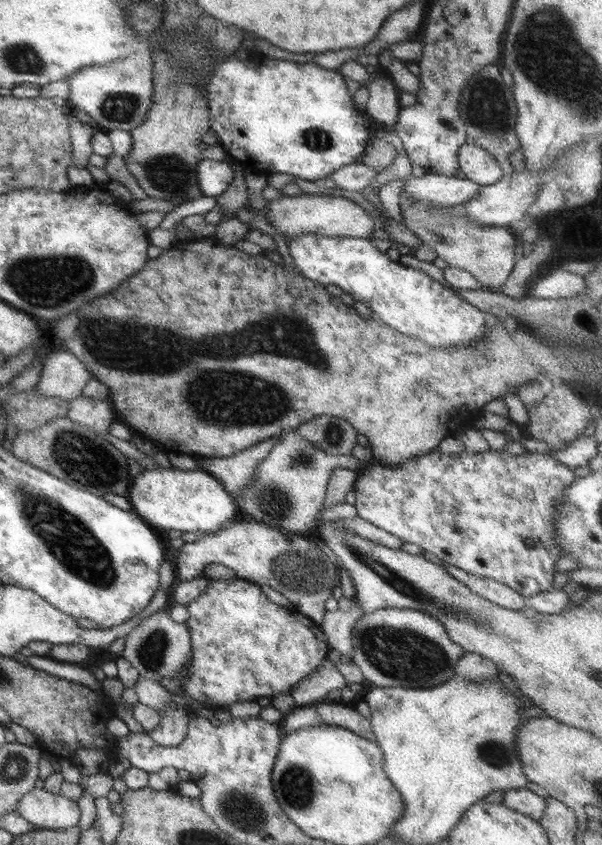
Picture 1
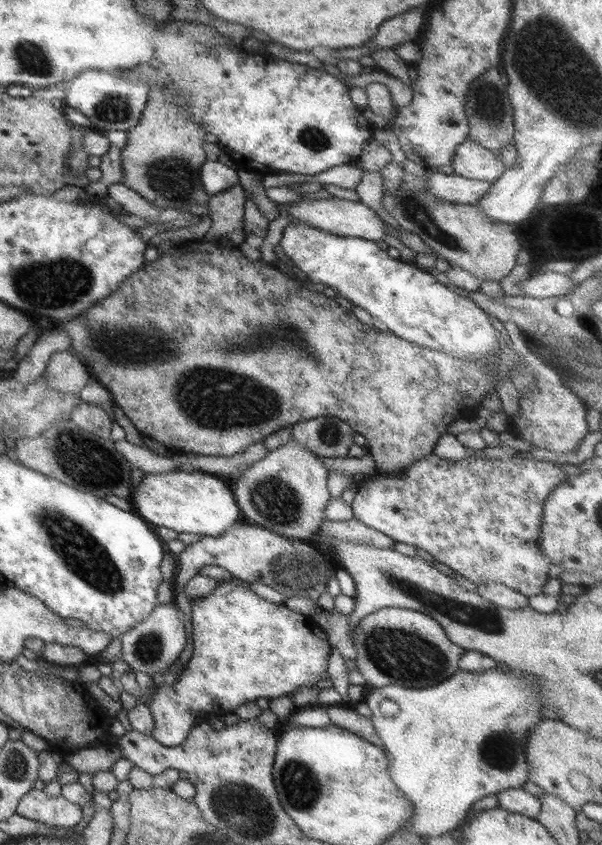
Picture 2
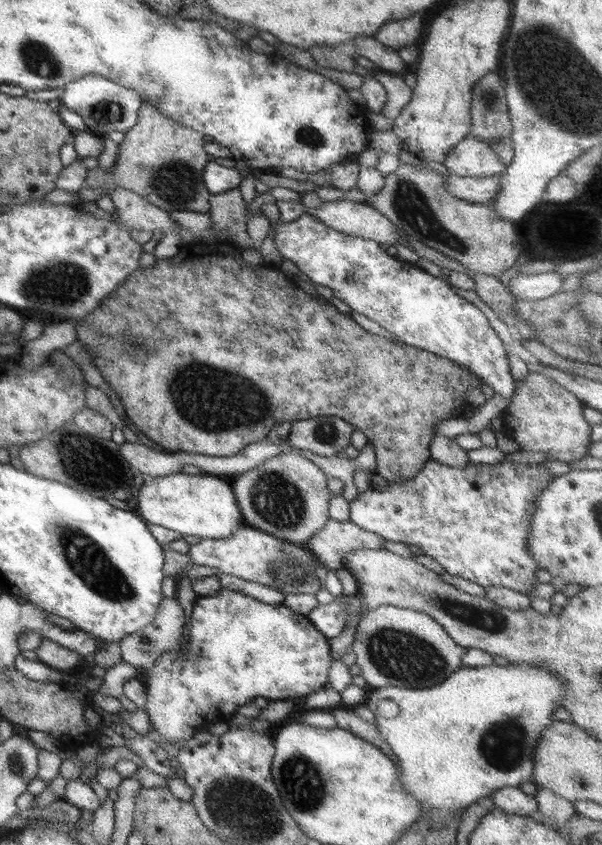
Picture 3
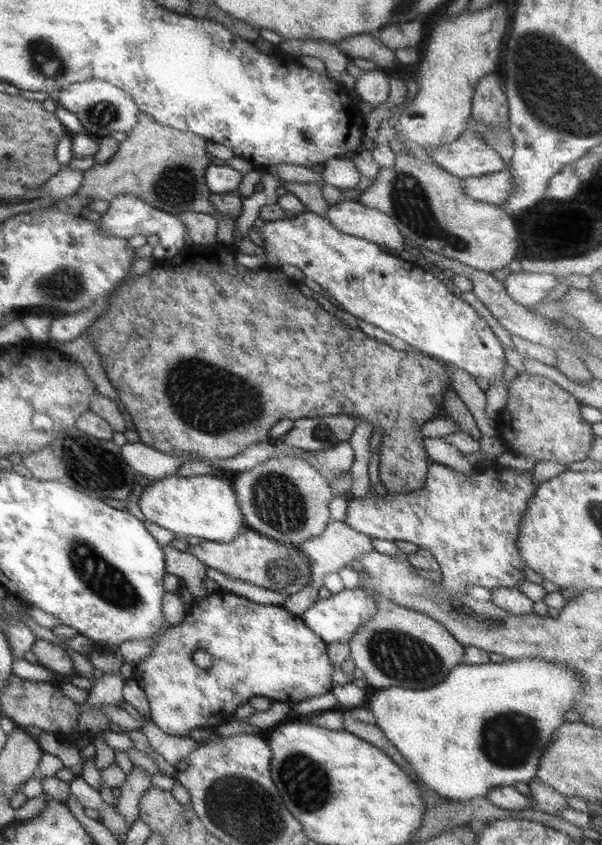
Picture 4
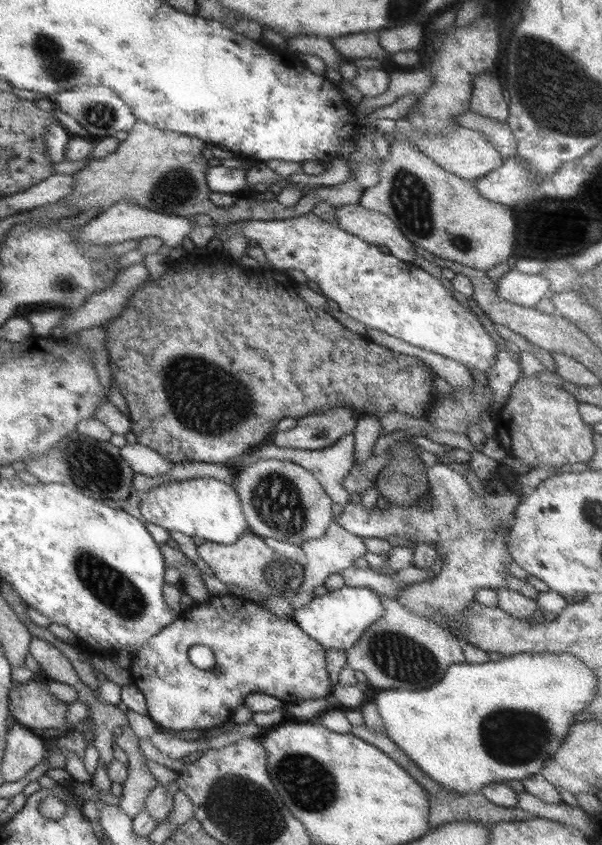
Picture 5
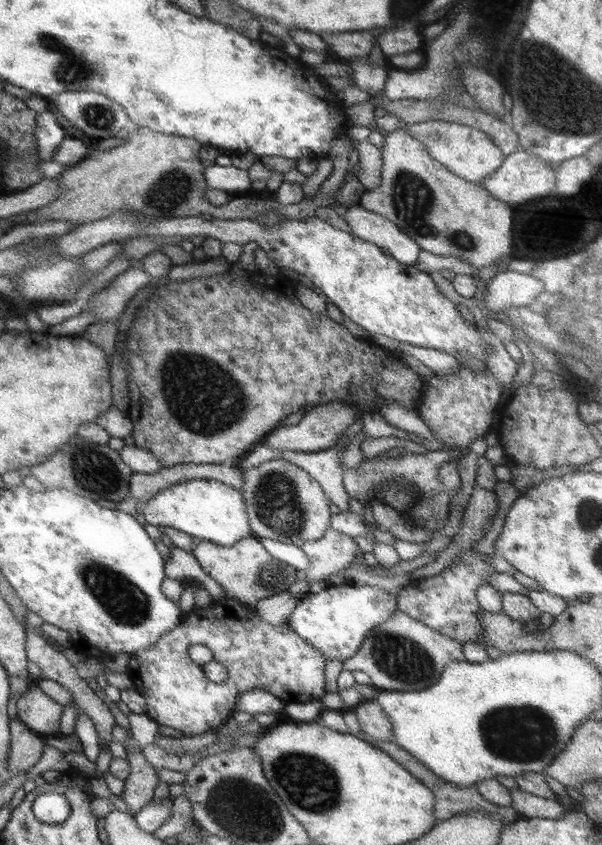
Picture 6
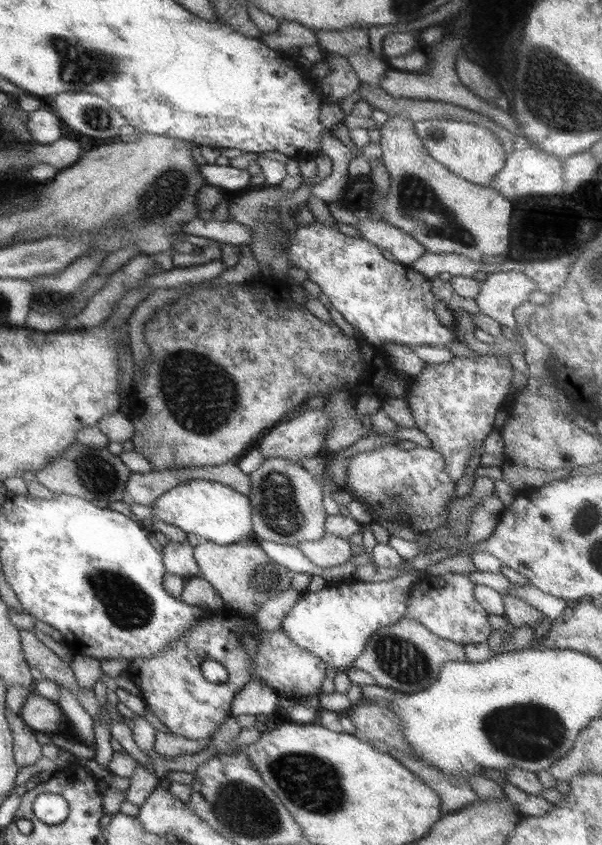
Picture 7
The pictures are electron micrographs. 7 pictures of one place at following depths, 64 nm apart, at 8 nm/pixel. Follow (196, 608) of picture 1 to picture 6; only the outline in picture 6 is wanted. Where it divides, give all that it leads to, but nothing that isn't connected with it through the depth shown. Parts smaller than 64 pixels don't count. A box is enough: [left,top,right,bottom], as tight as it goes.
[127,598,326,736]

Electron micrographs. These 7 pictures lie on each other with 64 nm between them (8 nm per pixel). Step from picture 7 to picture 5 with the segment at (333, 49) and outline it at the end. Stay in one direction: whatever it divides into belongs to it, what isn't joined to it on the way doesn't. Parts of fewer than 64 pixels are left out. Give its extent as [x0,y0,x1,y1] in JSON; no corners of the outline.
[327,31,417,75]

